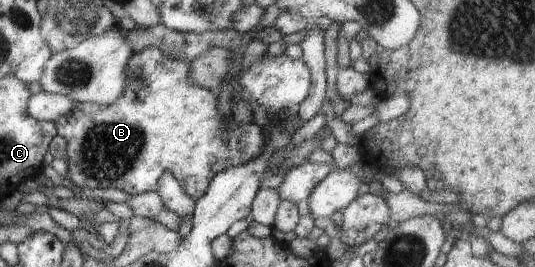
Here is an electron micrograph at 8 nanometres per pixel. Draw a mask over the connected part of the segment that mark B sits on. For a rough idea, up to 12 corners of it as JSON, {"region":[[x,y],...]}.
{"region":[[148,47],[110,104],[56,117],[67,177],[192,199],[264,151],[190,63]]}

